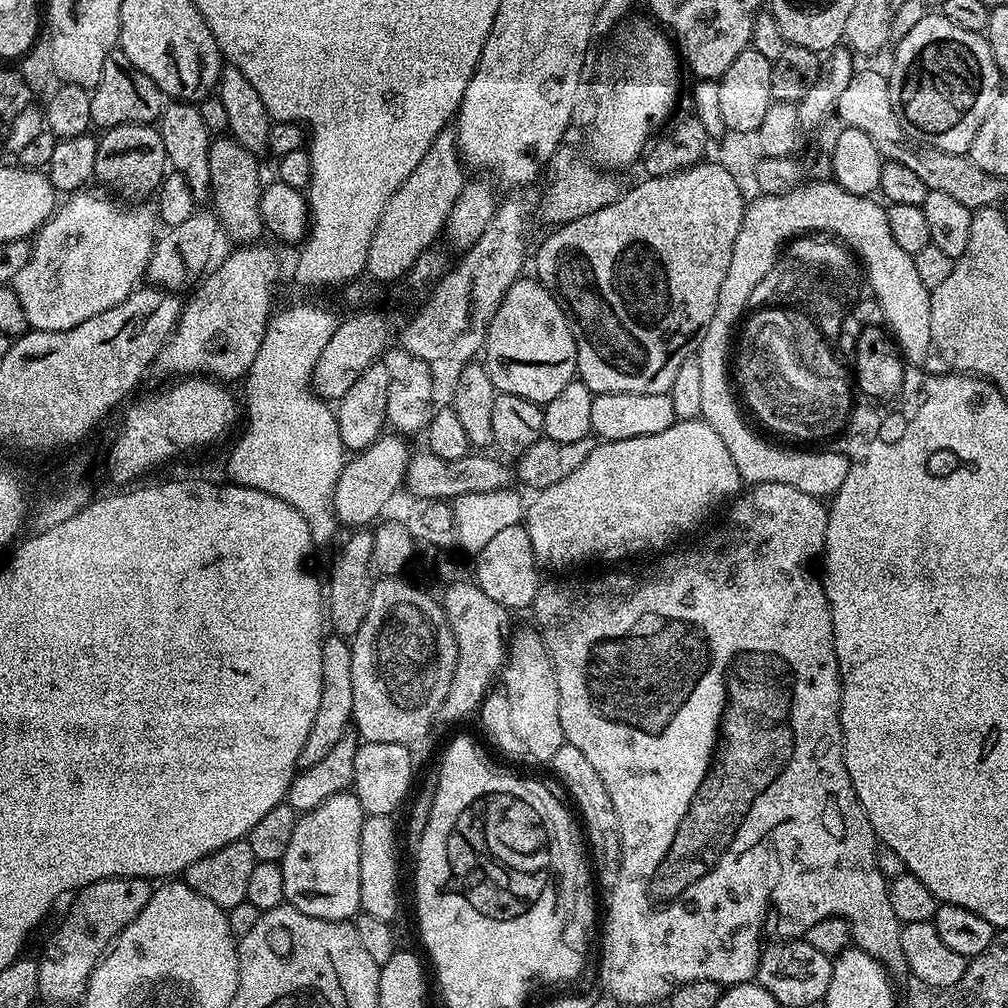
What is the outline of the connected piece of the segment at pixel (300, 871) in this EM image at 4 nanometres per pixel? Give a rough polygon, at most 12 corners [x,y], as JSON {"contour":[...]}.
{"contour":[[339,792],[294,826],[285,901],[351,921],[366,813]]}

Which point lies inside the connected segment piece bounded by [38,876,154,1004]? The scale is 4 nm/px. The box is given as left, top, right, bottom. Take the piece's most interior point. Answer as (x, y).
(102, 910)

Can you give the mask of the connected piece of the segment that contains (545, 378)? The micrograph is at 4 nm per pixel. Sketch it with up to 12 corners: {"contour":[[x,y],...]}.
{"contour":[[516,280],[484,339],[497,393],[541,406],[577,379],[568,315]]}

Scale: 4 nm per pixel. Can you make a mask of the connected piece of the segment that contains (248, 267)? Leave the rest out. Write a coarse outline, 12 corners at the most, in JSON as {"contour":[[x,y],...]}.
{"contour":[[237,247],[181,307],[154,372],[247,376],[274,315],[276,252]]}

